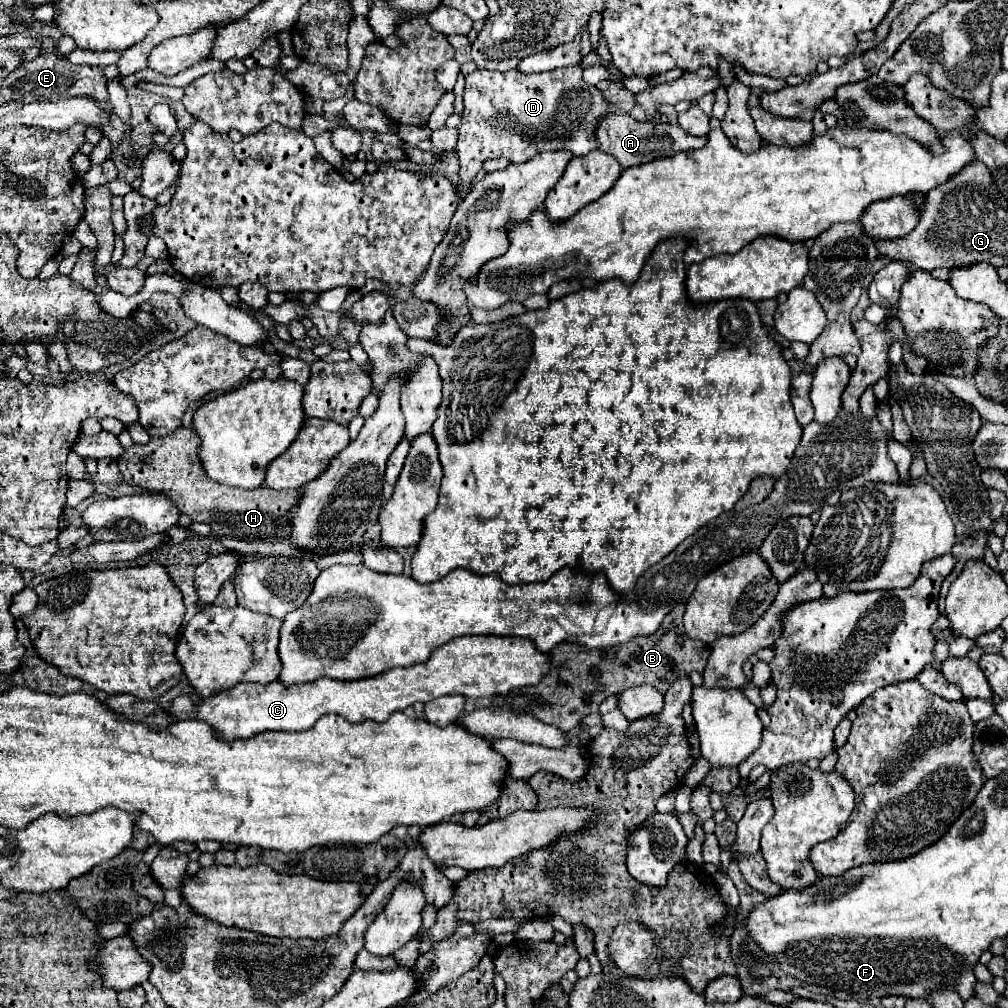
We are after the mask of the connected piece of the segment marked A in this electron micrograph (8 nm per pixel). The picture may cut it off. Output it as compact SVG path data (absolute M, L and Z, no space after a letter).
M608 113L604 115L598 125L596 125L596 141L600 149L608 155L612 155L624 169L642 165L654 159L670 157L680 151L690 151L690 149L700 149L706 145L706 137L690 137L682 133L682 129L672 127L672 125L656 125L656 123L642 123L636 121L630 113Z

